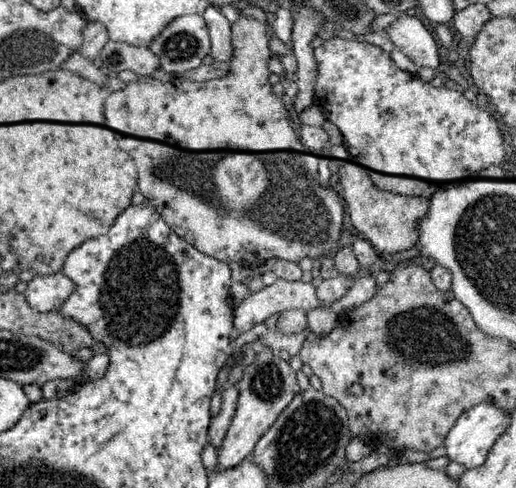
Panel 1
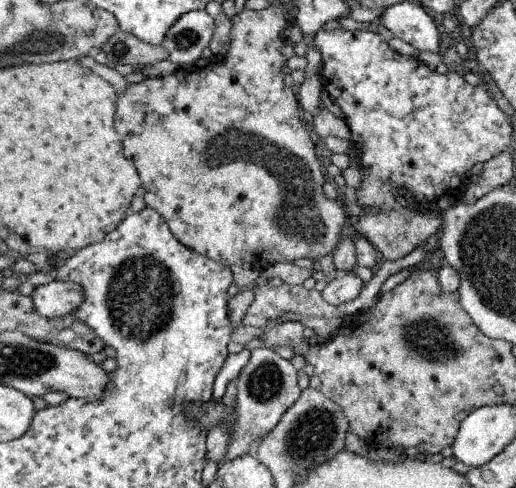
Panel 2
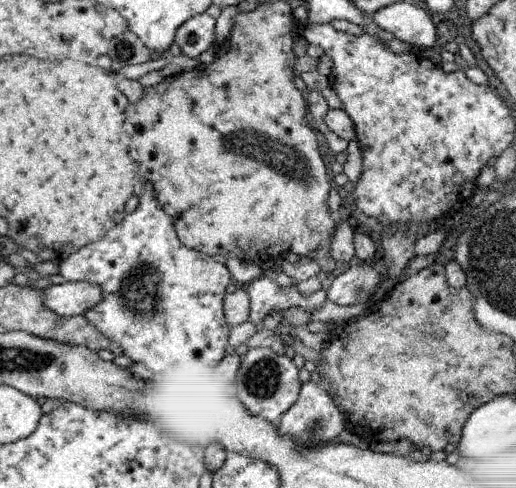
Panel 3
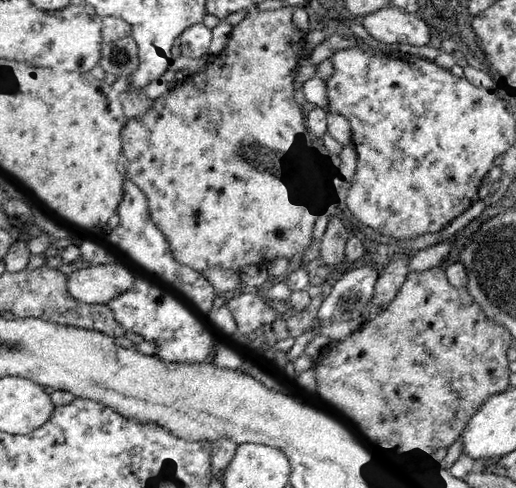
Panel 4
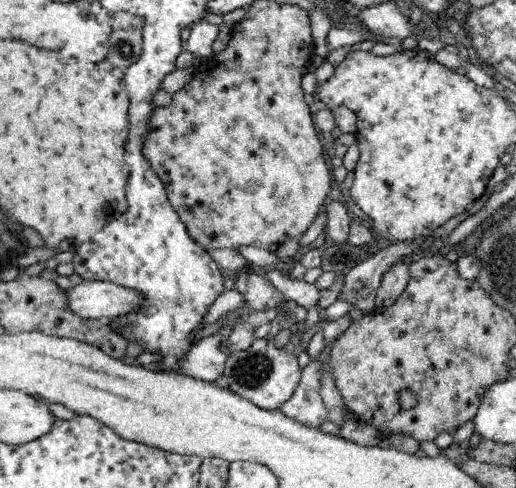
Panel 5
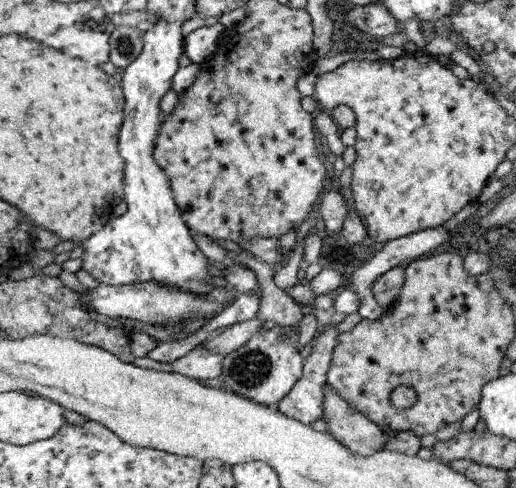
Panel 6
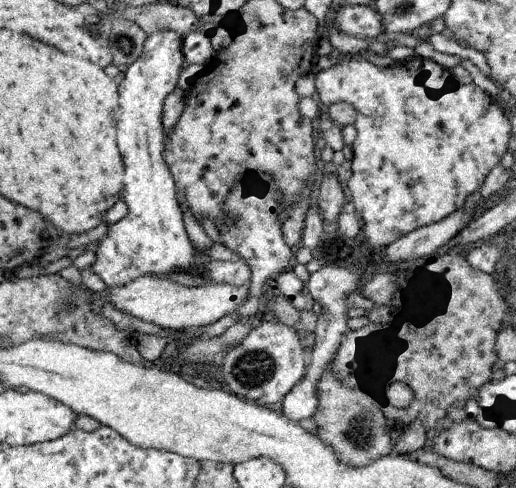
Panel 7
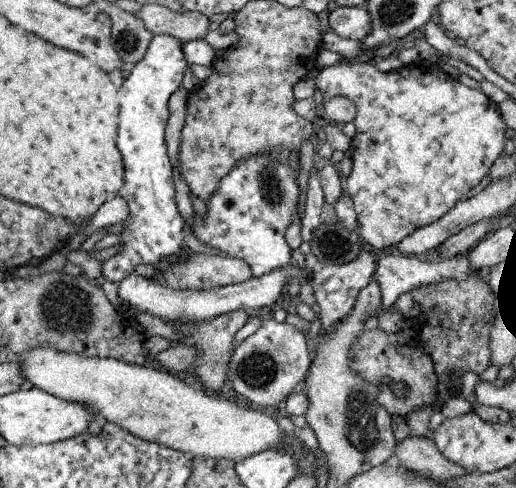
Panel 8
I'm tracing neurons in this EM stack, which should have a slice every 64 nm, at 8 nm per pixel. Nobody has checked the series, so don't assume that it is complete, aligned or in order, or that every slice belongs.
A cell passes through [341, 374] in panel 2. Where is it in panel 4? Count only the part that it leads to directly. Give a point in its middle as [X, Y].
[411, 378]

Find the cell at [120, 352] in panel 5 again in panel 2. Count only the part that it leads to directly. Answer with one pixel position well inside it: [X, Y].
[8, 312]

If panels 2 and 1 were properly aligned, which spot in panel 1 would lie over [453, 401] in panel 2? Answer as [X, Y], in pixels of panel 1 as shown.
[454, 395]

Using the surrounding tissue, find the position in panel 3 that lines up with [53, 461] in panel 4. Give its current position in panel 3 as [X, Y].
[46, 470]

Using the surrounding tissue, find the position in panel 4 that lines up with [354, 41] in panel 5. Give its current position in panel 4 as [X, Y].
[348, 48]

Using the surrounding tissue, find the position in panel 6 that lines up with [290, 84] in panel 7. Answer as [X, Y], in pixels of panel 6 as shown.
[290, 84]

